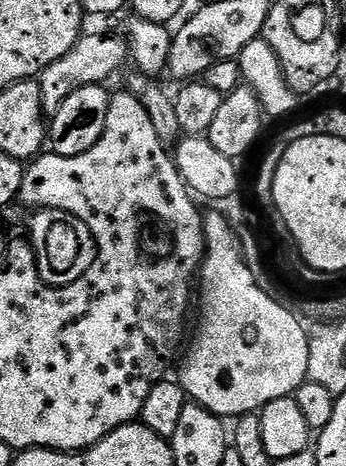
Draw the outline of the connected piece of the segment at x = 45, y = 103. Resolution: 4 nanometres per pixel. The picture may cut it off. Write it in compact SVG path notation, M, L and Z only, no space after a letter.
M117 33L99 36L82 34L77 44L67 49L67 53L59 57L59 61L47 65L47 69L39 76L41 107L45 110L46 116L52 117L59 109L59 105L63 105L63 101L67 101L71 93L75 93L75 89L108 84L108 79L127 63L131 55L128 42L119 36Z

